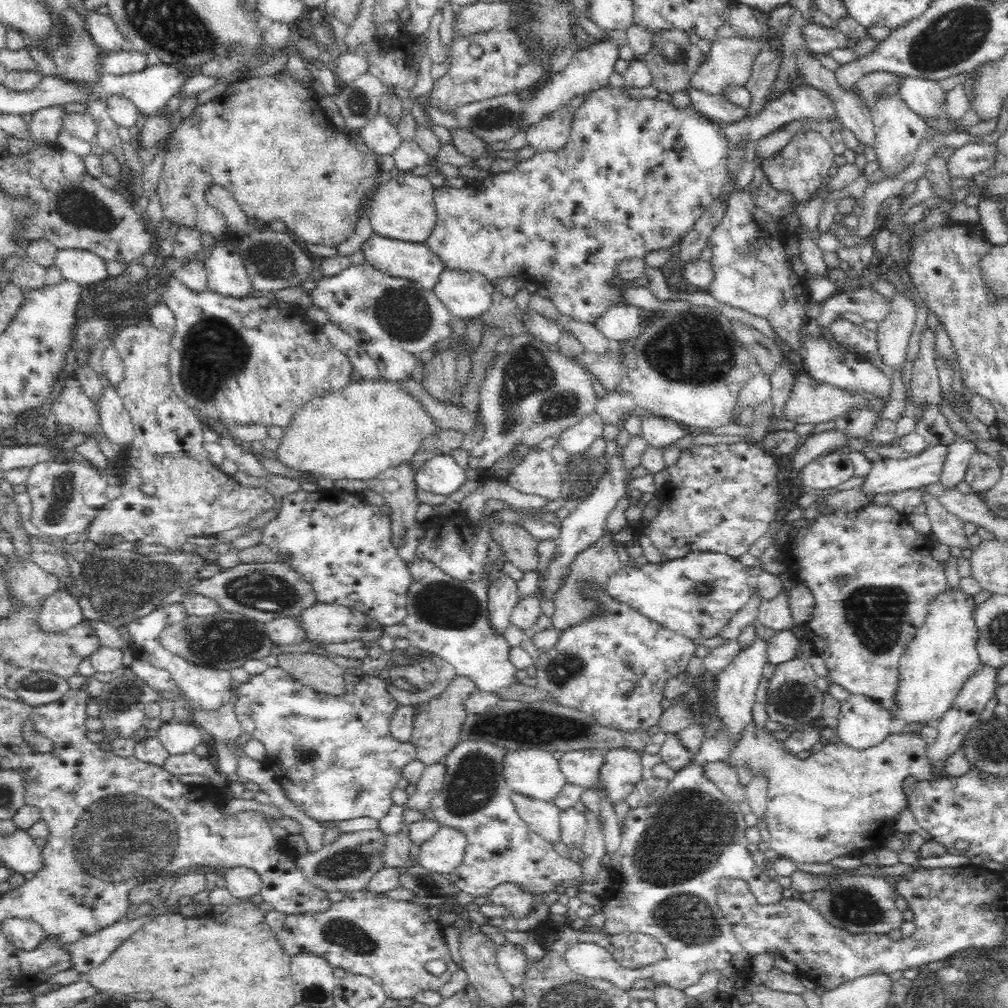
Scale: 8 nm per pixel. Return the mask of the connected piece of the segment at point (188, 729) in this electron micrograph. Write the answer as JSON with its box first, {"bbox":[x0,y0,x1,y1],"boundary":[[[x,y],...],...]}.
{"bbox":[157,721,202,755],"boundary":[[[164,721],[157,731],[158,740],[171,755],[192,752],[202,742],[202,732],[192,722]]]}

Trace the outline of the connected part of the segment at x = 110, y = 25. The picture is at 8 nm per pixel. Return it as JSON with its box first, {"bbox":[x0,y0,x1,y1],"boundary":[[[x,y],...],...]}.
{"bbox":[87,12,128,53],"boundary":[[[89,12],[87,21],[89,33],[105,53],[128,47],[127,38],[119,31],[116,23],[108,18],[108,16],[98,14],[98,12]]]}

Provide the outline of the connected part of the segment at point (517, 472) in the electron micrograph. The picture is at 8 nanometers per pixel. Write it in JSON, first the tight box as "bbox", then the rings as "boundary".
{"bbox":[508,443,563,502],"boundary":[[[538,443],[512,473],[508,484],[519,492],[540,496],[546,502],[558,500],[563,495],[560,469],[550,451],[542,450]]]}

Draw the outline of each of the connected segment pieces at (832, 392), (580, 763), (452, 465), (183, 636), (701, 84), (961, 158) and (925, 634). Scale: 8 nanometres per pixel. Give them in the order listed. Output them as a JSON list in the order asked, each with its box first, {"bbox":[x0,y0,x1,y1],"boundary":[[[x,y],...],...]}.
[{"bbox":[780,372,890,426],"boundary":[[[799,372],[794,377],[794,386],[784,402],[780,419],[788,423],[810,424],[817,426],[825,422],[832,422],[844,417],[853,411],[870,411],[874,415],[880,414],[890,404],[890,396],[883,396],[881,392],[869,392],[869,390],[852,390],[837,388],[828,382],[816,380],[806,372]]]},{"bbox":[558,749,604,788],"boundary":[[[576,749],[562,754],[558,760],[565,782],[580,788],[591,788],[603,763],[604,751],[600,749]]]},{"bbox":[415,455,467,495],"boundary":[[[436,455],[427,460],[415,477],[419,488],[436,495],[450,495],[467,480],[465,469],[451,455]]]},{"bbox":[159,610,273,670],"boundary":[[[219,610],[208,616],[186,615],[184,620],[168,624],[159,641],[170,654],[179,656],[189,664],[206,669],[228,670],[242,665],[252,658],[263,659],[270,654],[273,641],[264,631],[264,623],[251,620],[236,612]]]},{"bbox":[688,36,764,94],"boundary":[[[732,36],[731,38],[719,37],[712,41],[710,58],[706,64],[701,64],[692,72],[688,81],[688,87],[701,90],[706,94],[721,94],[721,88],[728,83],[744,85],[750,76],[751,66],[755,56],[762,52],[764,45],[755,40]]]},{"bbox":[947,143,998,179],"boundary":[[[972,143],[955,149],[947,160],[950,174],[956,178],[974,179],[994,168],[998,158],[998,146],[994,144]]]},{"bbox":[892,585,980,724],"boundary":[[[960,585],[958,588],[946,587],[928,601],[924,624],[908,641],[900,658],[898,708],[892,714],[893,718],[908,724],[937,721],[966,679],[978,670],[980,658],[975,646],[980,640],[980,632],[974,619],[976,606],[974,595],[966,594]]]}]

